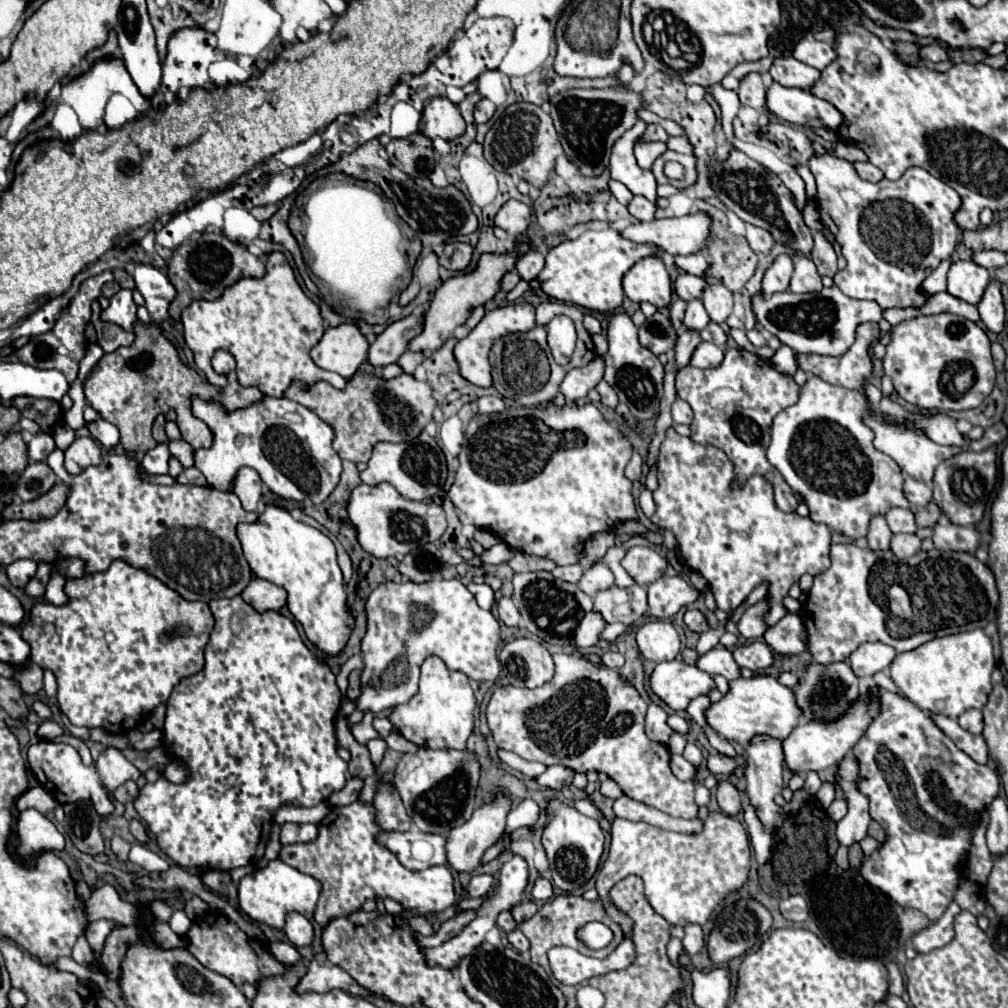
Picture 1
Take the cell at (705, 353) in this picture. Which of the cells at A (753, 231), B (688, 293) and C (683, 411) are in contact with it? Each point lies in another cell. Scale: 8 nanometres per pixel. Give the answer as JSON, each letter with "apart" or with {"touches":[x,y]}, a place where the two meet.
{"A":"apart","B":"apart","C":"apart"}

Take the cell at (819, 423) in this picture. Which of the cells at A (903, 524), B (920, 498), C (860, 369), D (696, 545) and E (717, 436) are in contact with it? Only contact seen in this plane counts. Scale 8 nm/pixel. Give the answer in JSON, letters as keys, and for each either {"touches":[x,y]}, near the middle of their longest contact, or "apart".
{"A":{"touches":[900,506]},"B":{"touches":[905,496]},"C":{"touches":[836,385]},"D":{"touches":[821,523]},"E":{"touches":[770,441]}}

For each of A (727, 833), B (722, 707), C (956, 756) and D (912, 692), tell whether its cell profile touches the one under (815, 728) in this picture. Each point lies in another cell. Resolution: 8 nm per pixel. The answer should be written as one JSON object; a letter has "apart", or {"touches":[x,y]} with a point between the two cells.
{"A":"apart","B":{"touches":[792,729]},"C":{"touches":[870,721]},"D":"apart"}

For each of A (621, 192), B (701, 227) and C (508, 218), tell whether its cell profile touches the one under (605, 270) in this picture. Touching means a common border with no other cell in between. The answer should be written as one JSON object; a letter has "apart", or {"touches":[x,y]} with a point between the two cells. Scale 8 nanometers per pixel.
{"A":"apart","B":{"touches":[640,243]},"C":"apart"}

